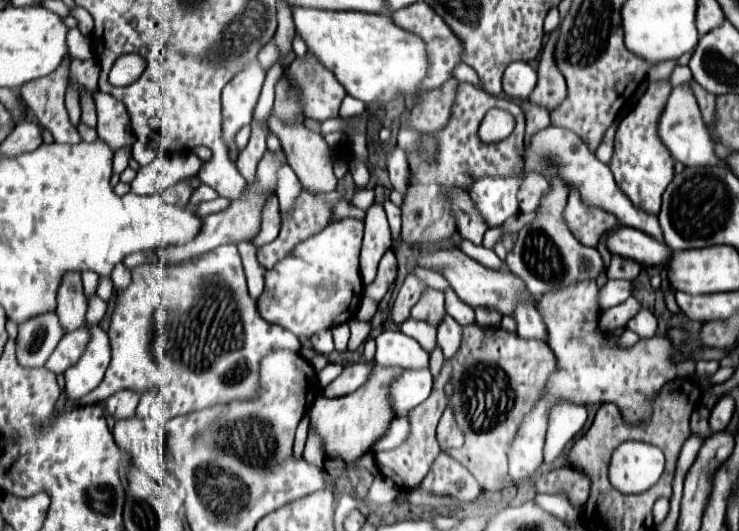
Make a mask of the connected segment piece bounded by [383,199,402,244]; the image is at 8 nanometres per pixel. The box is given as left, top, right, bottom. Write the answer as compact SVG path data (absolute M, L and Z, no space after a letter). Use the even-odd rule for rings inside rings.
M387 199L383 206L391 229L392 241L394 244L401 232L401 209L394 205L390 199Z

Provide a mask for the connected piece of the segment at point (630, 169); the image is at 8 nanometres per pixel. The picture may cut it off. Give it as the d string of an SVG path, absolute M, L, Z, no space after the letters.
M669 79L647 83L647 89L643 97L635 103L635 107L621 119L617 133L615 133L615 149L609 163L609 169L615 177L617 187L639 207L641 211L659 213L661 207L661 195L667 189L667 185L673 179L673 165L675 159L671 159L671 153L663 143L659 143L659 115L663 113L663 103L667 103L667 95L671 93Z

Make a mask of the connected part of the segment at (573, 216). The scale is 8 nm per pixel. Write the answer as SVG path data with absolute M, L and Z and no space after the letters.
M576 187L570 188L563 217L571 233L579 239L579 243L591 245L591 247L599 243L603 231L617 227L615 215L607 215L605 211L599 211L599 207L586 206Z

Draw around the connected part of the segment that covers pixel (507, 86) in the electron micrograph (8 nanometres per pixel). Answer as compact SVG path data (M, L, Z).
M515 61L503 73L503 93L523 101L533 91L535 81L537 81L537 71L525 61Z

